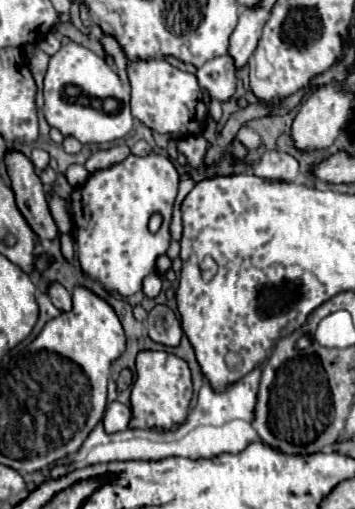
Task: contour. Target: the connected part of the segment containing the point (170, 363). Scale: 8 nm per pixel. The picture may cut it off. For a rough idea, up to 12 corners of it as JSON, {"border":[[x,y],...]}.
{"border":[[139,351],[131,429],[177,429],[193,397],[189,365]]}

